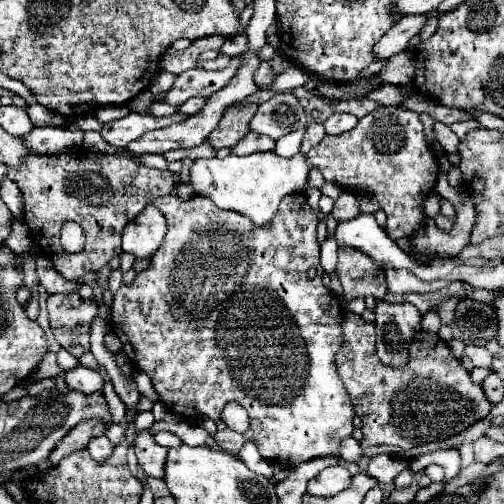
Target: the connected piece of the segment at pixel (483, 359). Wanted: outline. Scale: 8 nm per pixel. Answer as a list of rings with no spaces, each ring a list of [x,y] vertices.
[[[468,345],[468,347],[466,347],[466,355],[470,357],[470,361],[472,361],[476,367],[490,367],[492,355],[490,355],[490,353],[488,353],[484,347]]]

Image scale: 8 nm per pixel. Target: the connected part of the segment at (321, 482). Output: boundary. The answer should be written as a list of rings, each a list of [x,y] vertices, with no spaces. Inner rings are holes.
[[[332,465],[308,481],[308,493],[316,497],[330,497],[350,485],[352,475],[342,465]]]

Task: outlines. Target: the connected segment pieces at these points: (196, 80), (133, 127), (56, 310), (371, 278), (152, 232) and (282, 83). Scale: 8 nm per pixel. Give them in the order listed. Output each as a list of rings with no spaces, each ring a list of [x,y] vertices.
[[[232,57],[230,65],[220,71],[204,71],[204,69],[184,71],[184,73],[176,75],[174,87],[156,101],[178,107],[190,97],[208,97],[214,91],[222,89],[230,81],[230,75],[234,75],[236,69],[238,69],[238,57]]]
[[[130,113],[124,119],[112,121],[102,125],[102,137],[116,147],[126,147],[134,137],[146,133],[148,129],[158,129],[158,127],[166,127],[170,123],[176,123],[188,119],[188,115],[175,113],[158,119],[158,117],[148,117],[148,115],[140,115],[140,113]]]
[[[76,291],[68,295],[50,295],[48,313],[52,333],[66,351],[70,351],[74,357],[82,357],[84,353],[90,351],[90,327],[94,317],[98,317],[98,303],[94,299],[82,299]]]
[[[352,247],[338,249],[336,277],[344,289],[342,305],[358,297],[374,297],[376,301],[382,301],[386,295],[386,279],[382,267],[374,263],[374,259],[370,259],[366,253]]]
[[[148,205],[136,219],[132,219],[122,231],[122,251],[132,253],[136,259],[148,259],[162,245],[166,235],[164,215]]]
[[[291,66],[279,74],[275,82],[268,86],[267,89],[285,92],[293,88],[303,86],[310,79],[314,78],[317,77],[306,73],[304,70],[296,66]]]

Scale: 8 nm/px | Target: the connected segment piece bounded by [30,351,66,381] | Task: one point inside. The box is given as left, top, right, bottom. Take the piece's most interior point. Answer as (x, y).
(50, 368)

